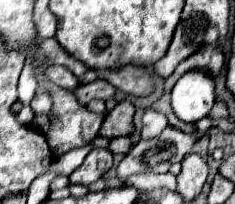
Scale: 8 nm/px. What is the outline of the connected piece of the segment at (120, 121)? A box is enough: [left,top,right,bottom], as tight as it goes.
[99,101,135,137]

